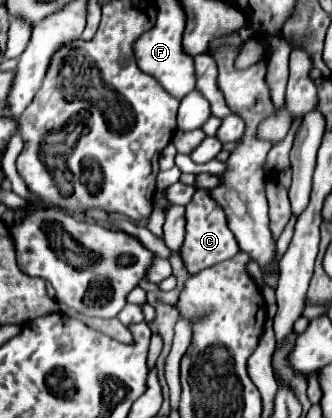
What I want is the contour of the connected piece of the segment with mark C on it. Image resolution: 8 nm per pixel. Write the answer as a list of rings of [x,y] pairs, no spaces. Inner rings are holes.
[[[204,188],[196,190],[190,204],[186,206],[186,238],[184,238],[184,246],[180,248],[180,252],[182,252],[182,260],[190,274],[196,274],[222,260],[234,258],[238,252],[236,238],[232,230],[228,228],[228,220],[226,220],[222,206]]]

